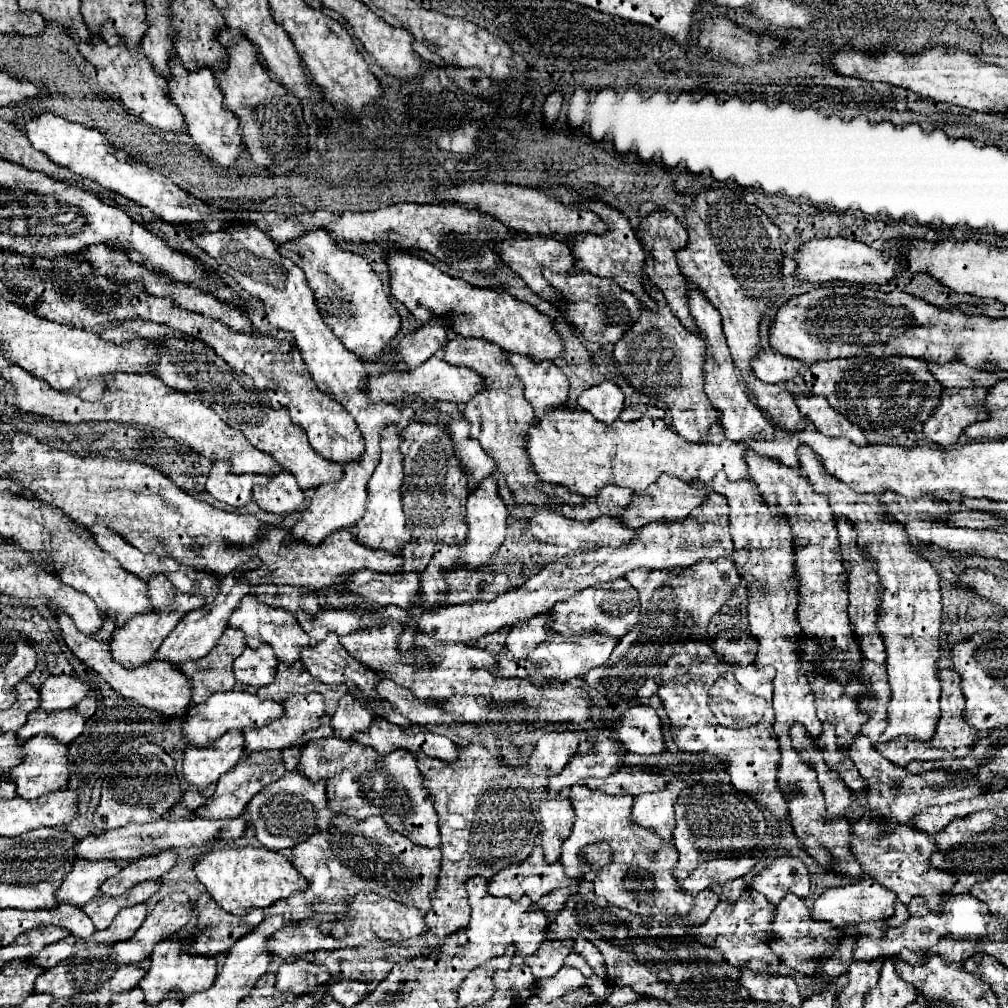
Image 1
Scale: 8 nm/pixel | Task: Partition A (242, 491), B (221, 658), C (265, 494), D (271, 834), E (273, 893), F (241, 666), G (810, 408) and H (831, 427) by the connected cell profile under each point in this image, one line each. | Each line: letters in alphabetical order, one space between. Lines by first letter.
A
B
C
D
E
F
G H

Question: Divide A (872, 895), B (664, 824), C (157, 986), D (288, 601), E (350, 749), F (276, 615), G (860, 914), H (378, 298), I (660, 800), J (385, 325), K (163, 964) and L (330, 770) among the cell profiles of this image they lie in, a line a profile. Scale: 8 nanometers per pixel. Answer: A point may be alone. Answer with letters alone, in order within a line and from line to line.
A G
B I
C K
D
E L
F
H J

